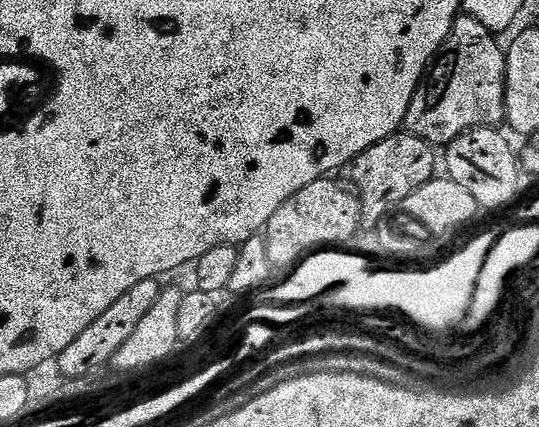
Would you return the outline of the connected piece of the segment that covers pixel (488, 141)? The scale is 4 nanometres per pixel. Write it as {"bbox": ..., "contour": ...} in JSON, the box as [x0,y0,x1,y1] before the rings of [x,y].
{"bbox":[447,127,522,210],"contour":[[[482,127],[460,135],[447,146],[447,175],[466,188],[476,198],[481,209],[496,210],[508,205],[518,194],[522,170],[516,150],[513,150],[503,131]]]}

